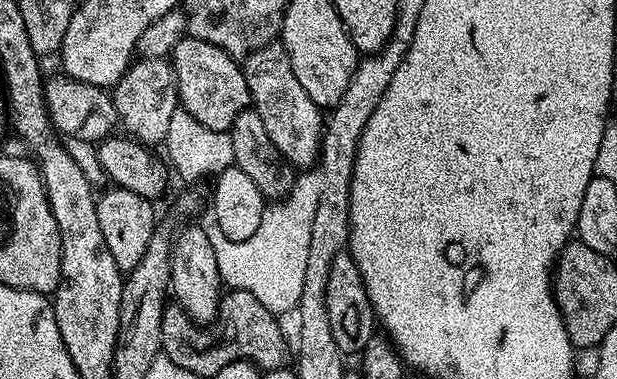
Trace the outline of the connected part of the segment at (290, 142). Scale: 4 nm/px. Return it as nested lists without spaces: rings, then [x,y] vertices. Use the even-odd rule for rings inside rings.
[[[282,43],[266,44],[249,53],[241,67],[249,86],[251,104],[255,112],[261,114],[261,122],[269,133],[273,146],[281,150],[292,168],[310,169],[318,161],[319,150],[323,147],[325,116],[313,98],[305,94],[305,86],[297,82],[297,74],[293,74],[293,62],[289,62],[289,54],[283,49]]]

